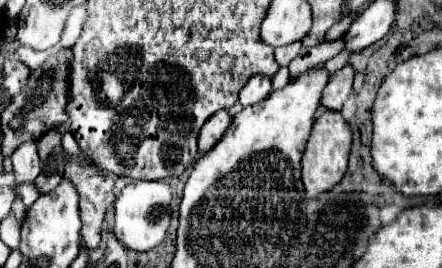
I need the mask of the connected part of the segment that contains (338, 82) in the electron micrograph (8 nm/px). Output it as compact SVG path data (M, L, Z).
M350 65L330 75L322 93L322 107L330 111L340 111L342 103L352 95L352 79L354 79L354 69Z

